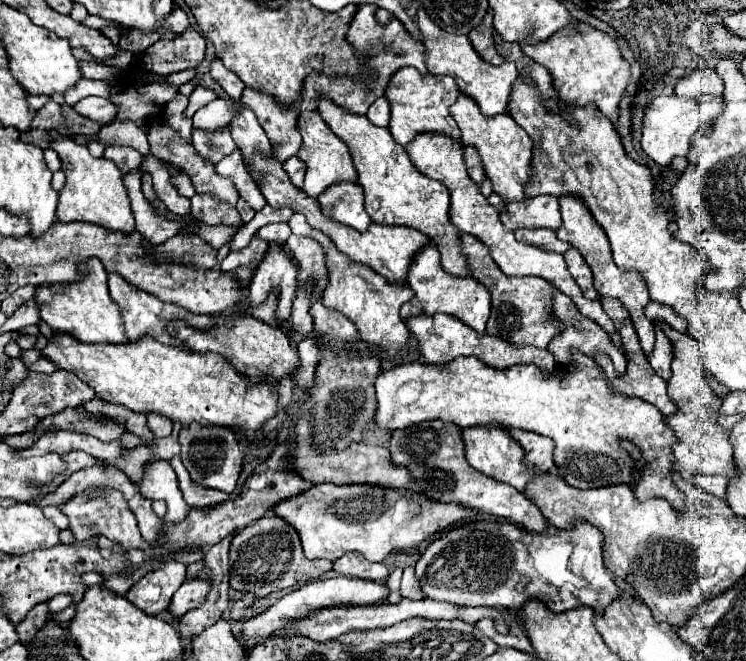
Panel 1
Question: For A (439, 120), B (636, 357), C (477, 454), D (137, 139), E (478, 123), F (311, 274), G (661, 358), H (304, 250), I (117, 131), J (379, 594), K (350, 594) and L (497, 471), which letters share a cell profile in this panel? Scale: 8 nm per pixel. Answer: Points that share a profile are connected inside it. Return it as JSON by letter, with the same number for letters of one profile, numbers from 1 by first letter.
{"A":1,"B":2,"C":3,"D":4,"E":5,"F":6,"G":7,"H":6,"I":4,"J":8,"K":8,"L":3}

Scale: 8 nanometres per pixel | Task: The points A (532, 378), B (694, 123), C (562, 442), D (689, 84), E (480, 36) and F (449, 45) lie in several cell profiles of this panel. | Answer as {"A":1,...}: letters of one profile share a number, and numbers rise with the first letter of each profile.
{"A":1,"B":2,"C":1,"D":3,"E":4,"F":5}

